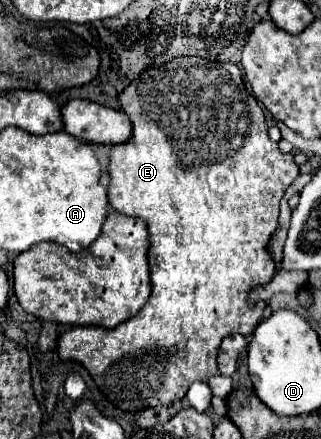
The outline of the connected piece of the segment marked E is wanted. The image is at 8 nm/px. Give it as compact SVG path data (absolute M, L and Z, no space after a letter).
M176 57L170 59L168 63L164 63L164 67L154 67L144 71L142 75L138 75L128 87L124 87L124 91L118 95L118 103L122 107L122 111L128 115L130 123L132 123L132 137L122 143L122 145L114 145L110 149L110 187L108 187L108 199L110 205L124 213L124 215L132 215L132 217L140 217L146 221L148 231L150 231L150 281L152 281L152 295L146 301L146 305L138 311L138 315L130 317L128 321L120 323L116 329L102 329L102 327L72 327L68 329L64 335L60 335L58 339L58 351L62 359L74 359L80 361L88 373L92 375L92 379L96 381L96 385L100 387L100 391L108 397L108 401L112 401L116 407L124 409L124 411L140 411L146 407L156 407L156 405L172 405L176 401L180 401L188 387L194 381L204 381L208 383L210 377L220 375L218 371L218 351L220 351L220 343L224 337L234 335L234 333L242 333L244 337L248 337L254 327L260 323L262 319L262 311L268 305L266 301L250 301L250 291L256 289L258 285L268 283L274 273L276 273L276 265L270 259L266 247L270 241L270 235L274 233L274 229L278 227L278 203L284 197L284 191L288 189L288 185L300 175L298 165L294 163L292 155L286 155L278 149L278 143L272 143L268 139L268 127L266 127L266 119L264 119L264 111L258 105L258 101L246 91L246 85L242 81L242 73L234 63L220 63L220 61L208 61L204 57Z

